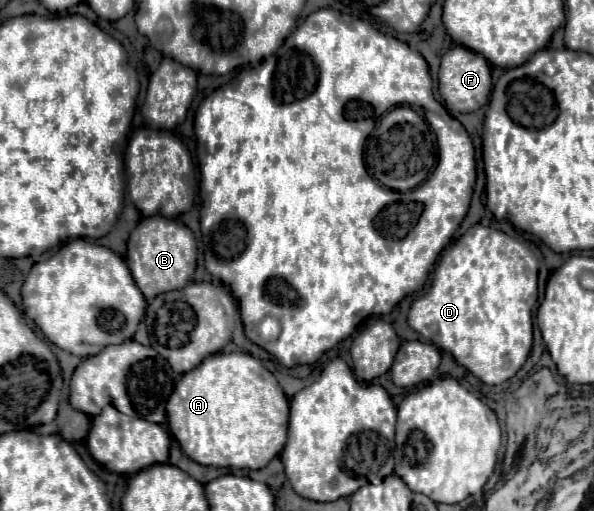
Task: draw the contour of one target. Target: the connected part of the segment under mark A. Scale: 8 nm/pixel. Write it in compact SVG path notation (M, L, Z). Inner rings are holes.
M229 352L229 354L213 354L205 358L197 368L183 374L177 382L173 396L169 396L167 404L167 420L169 430L181 444L183 452L203 464L215 468L247 468L257 470L267 466L285 446L289 418L289 400L277 384L275 376L251 354L247 352Z

